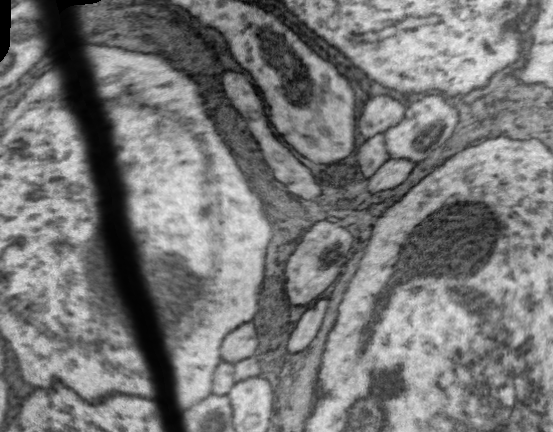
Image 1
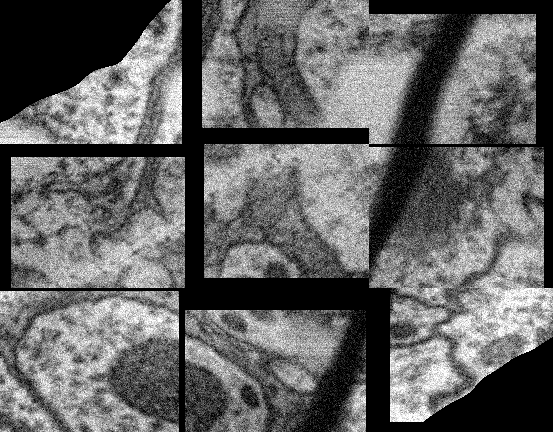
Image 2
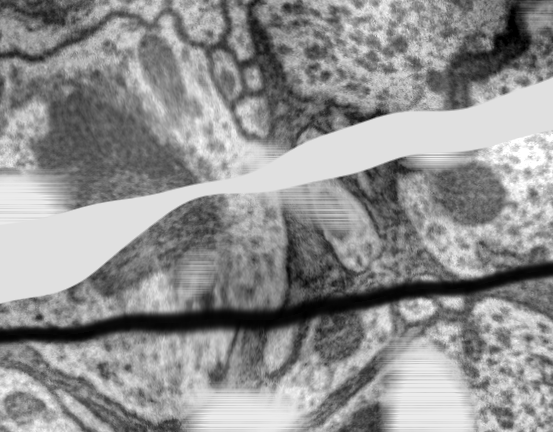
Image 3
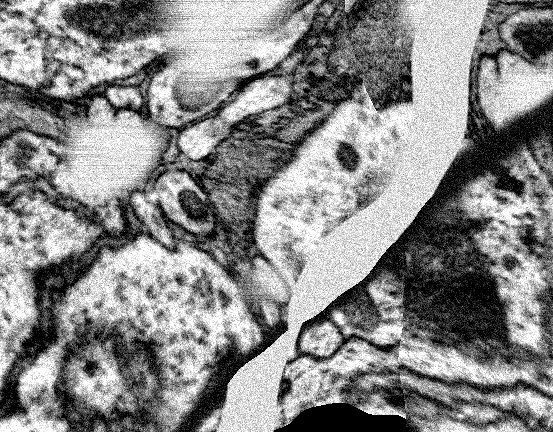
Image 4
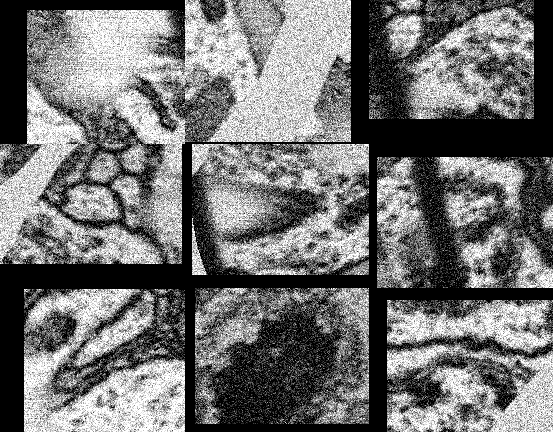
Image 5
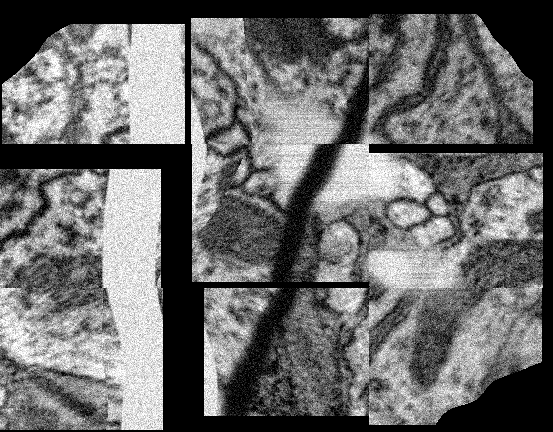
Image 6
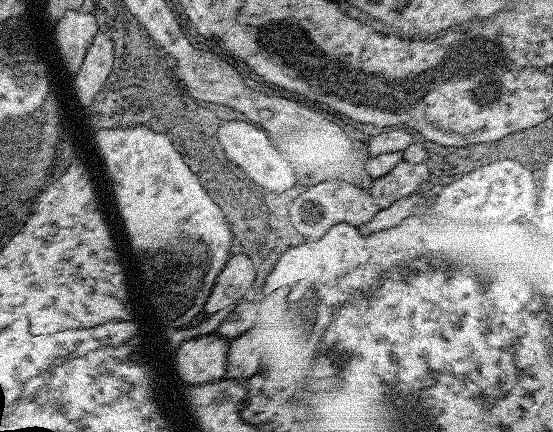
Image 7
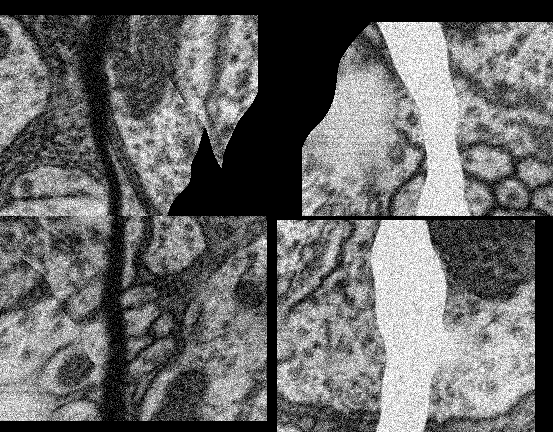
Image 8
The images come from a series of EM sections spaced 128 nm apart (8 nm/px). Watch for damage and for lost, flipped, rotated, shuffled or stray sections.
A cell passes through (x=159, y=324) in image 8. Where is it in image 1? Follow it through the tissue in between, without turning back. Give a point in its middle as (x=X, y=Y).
(x=428, y=126)

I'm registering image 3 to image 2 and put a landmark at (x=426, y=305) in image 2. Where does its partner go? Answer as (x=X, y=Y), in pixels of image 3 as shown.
(x=180, y=7)

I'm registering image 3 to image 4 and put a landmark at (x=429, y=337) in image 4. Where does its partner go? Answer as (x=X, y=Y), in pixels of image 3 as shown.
(x=109, y=108)

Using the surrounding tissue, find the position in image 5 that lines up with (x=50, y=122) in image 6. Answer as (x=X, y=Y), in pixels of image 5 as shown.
(x=48, y=250)

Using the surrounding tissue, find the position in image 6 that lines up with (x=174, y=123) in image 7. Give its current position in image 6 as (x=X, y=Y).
(x=293, y=328)

